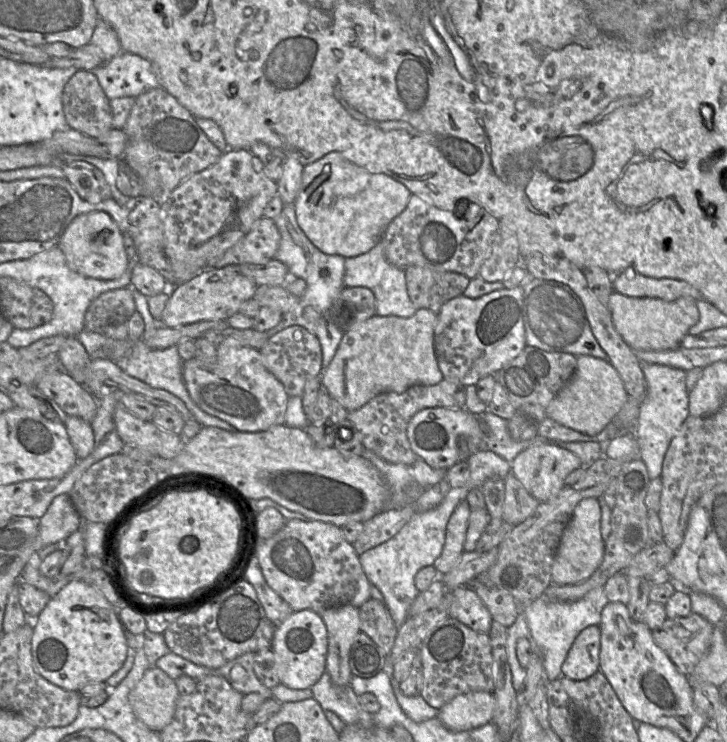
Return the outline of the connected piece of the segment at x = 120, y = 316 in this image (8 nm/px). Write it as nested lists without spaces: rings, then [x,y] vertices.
[[[131,287],[105,292],[89,306],[85,315],[85,330],[100,333],[107,325],[126,323],[135,312]]]

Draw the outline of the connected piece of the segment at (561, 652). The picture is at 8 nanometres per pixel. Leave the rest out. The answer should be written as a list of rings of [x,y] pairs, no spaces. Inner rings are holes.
[[[604,587],[589,591],[583,598],[572,602],[549,600],[543,595],[523,609],[520,609],[515,622],[506,630],[506,656],[511,672],[512,687],[517,692],[521,689],[526,676],[526,670],[521,667],[516,656],[516,643],[519,638],[531,638],[540,649],[546,681],[552,681],[560,676],[561,666],[577,635],[586,627],[598,626],[601,612],[608,603]]]

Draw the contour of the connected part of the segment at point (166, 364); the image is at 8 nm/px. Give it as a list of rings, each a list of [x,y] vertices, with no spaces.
[[[141,338],[138,342],[133,343],[133,352],[128,359],[123,362],[115,363],[129,377],[141,380],[147,385],[155,388],[161,386],[163,388],[169,389],[167,390],[167,392],[179,398],[184,403],[188,411],[192,414],[194,419],[199,422],[202,427],[216,427],[226,431],[237,431],[229,423],[205,413],[193,402],[185,384],[183,385],[181,368],[176,364],[175,361],[177,349],[177,346],[173,346],[166,349],[151,349]]]

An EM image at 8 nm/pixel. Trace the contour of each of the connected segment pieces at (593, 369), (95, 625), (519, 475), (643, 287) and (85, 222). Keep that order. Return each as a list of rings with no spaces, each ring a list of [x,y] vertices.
[[[590,355],[577,356],[577,367],[571,380],[560,390],[545,408],[548,418],[583,434],[594,436],[610,424],[628,401],[629,395],[616,369],[607,359]]]
[[[70,581],[34,619],[34,667],[65,690],[80,691],[89,683],[105,682],[123,666],[127,651],[126,631],[117,610],[99,590],[83,581]]]
[[[557,443],[533,445],[519,453],[511,463],[511,471],[515,477],[540,503],[555,497],[565,486],[565,478],[580,467],[580,458]]]
[[[626,269],[612,276],[614,291],[631,297],[650,297],[674,301],[680,297],[702,298],[700,292],[689,283],[673,278],[652,278],[633,269]]]
[[[92,211],[75,217],[65,230],[58,246],[68,266],[87,278],[115,280],[120,278],[129,267],[129,259],[124,249],[123,233],[114,220],[103,211]]]

